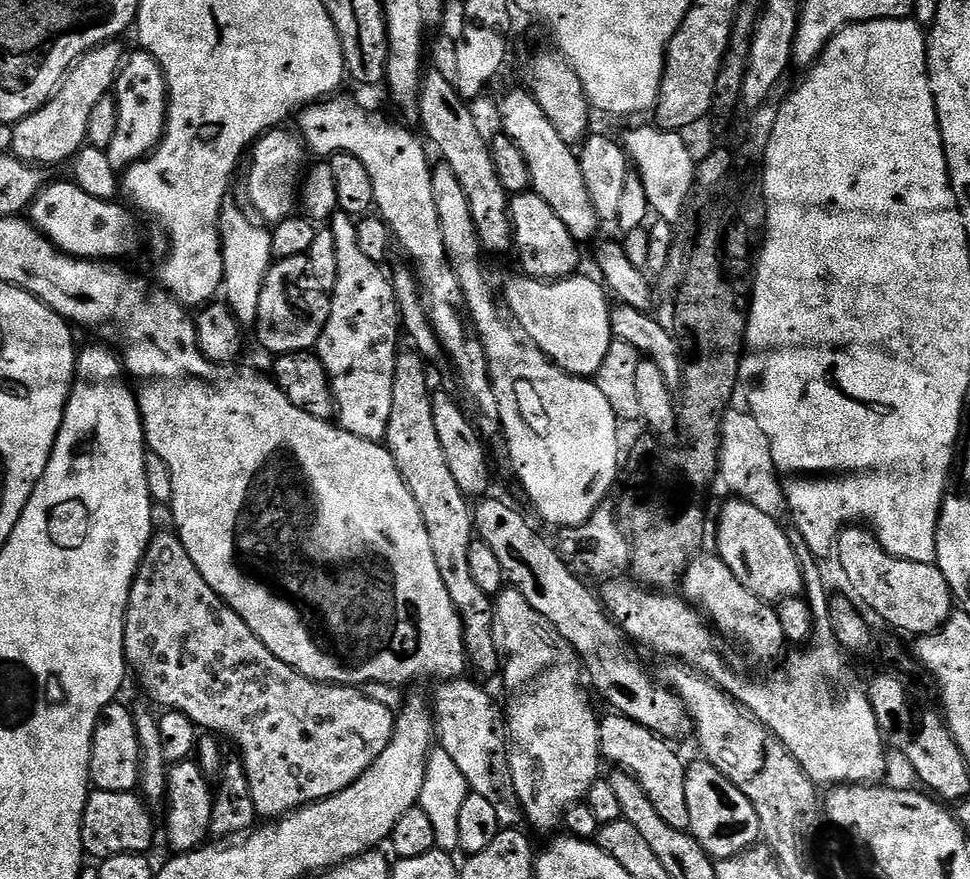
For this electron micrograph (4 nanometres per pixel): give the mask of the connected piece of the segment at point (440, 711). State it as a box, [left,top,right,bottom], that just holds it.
[432,677,523,827]

